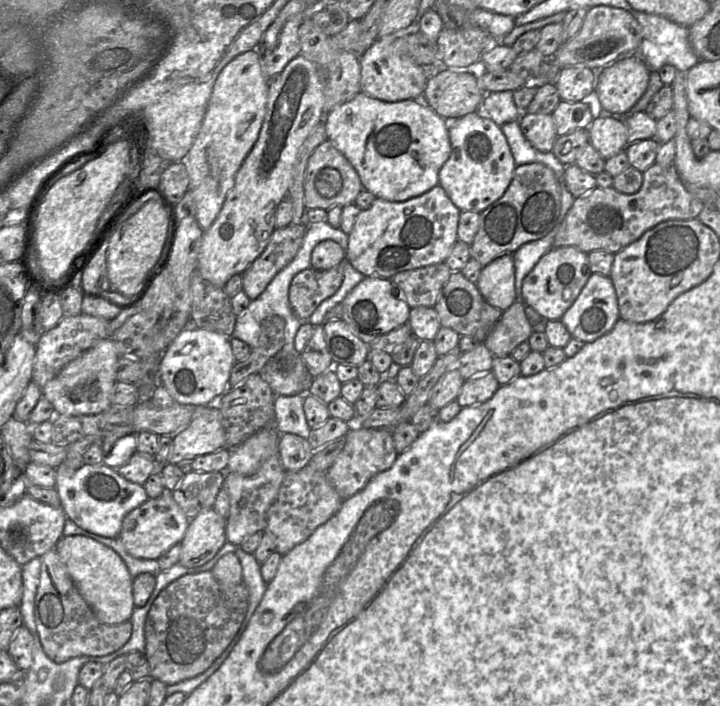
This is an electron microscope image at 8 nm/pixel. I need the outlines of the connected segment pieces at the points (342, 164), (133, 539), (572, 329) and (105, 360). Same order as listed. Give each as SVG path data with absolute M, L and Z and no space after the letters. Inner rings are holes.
M330 140L321 143L309 157L304 176L306 209L329 210L335 206L344 207L354 204L358 194L363 190L358 173Z
M163 490L157 498L149 498L142 505L130 511L123 519L118 539L126 551L135 558L158 559L173 545L181 543L190 519L173 499L172 491Z
M592 273L576 301L560 320L571 334L571 338L589 343L610 332L619 319L618 298L611 278Z
M112 338L98 341L76 359L69 362L41 389L54 407L56 415L99 415L111 406L110 394L116 383L115 365L118 352Z

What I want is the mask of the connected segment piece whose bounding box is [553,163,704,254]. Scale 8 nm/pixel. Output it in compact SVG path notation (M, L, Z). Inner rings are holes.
M652 164L643 172L640 189L633 194L624 194L613 186L595 187L587 194L575 198L554 239L554 248L571 246L585 253L602 250L616 254L637 239L647 230L666 220L687 220L697 218L704 203L688 193L674 165L660 166Z

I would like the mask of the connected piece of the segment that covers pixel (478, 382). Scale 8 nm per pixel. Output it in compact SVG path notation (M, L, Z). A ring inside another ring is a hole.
M492 371L480 373L464 381L456 401L461 407L483 403L495 394L499 386L500 384Z

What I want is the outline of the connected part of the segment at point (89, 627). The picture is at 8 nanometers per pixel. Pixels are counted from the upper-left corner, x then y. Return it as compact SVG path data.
M55 549L40 558L39 586L34 600L34 618L42 648L55 663L78 656L105 656L119 650L131 637L129 621L106 625L100 622L78 592Z

